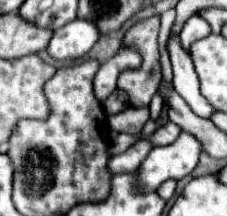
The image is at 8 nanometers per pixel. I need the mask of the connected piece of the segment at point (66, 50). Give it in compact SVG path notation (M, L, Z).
M72 20L66 26L54 30L46 52L54 60L76 60L82 58L100 38L98 30L88 20Z

